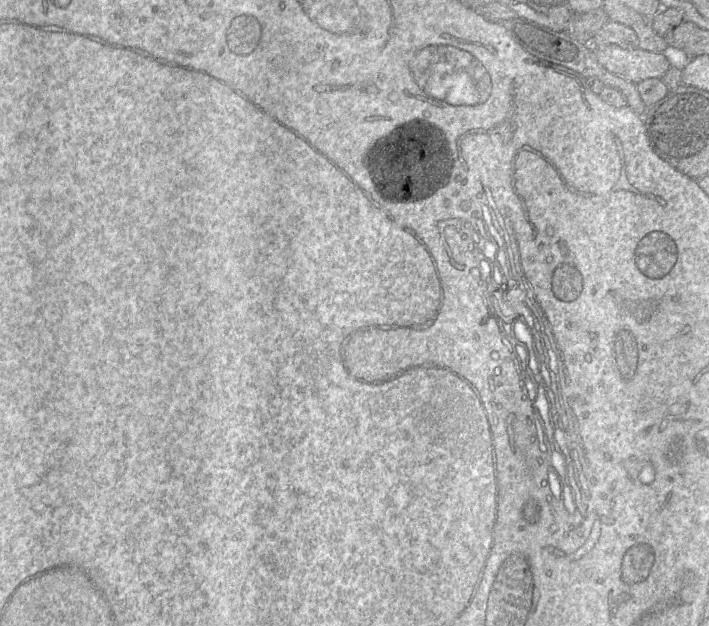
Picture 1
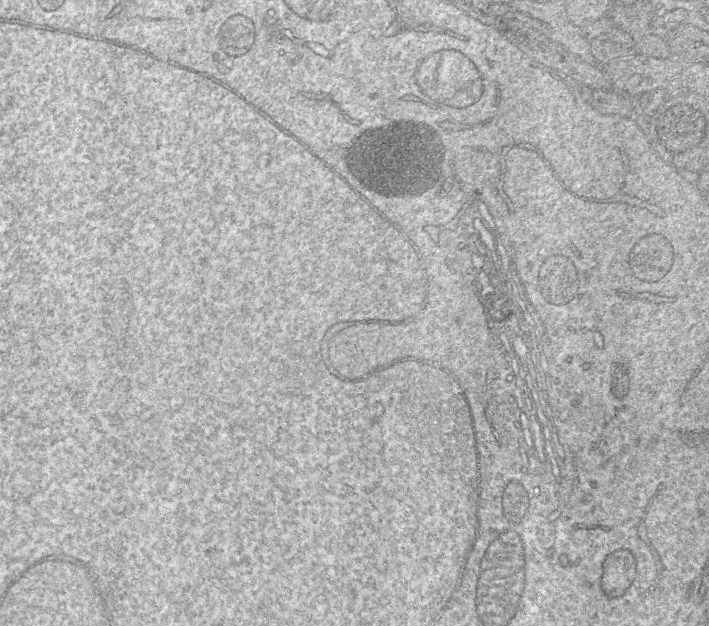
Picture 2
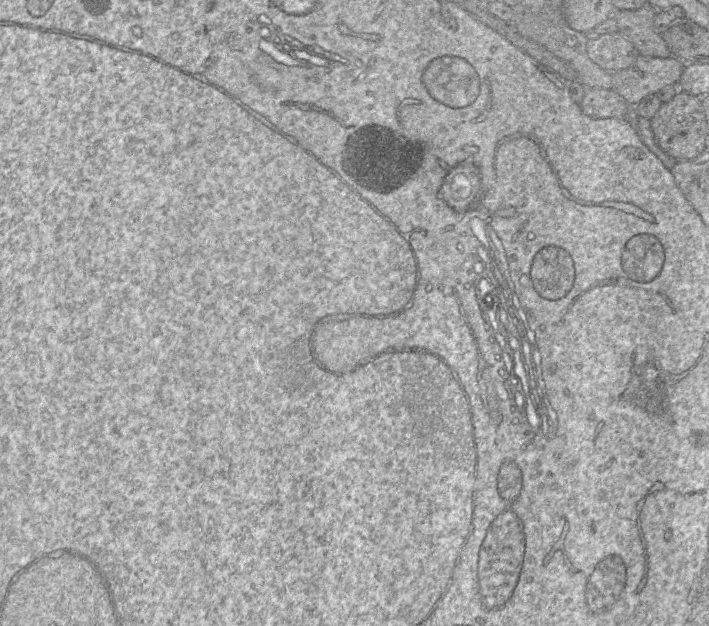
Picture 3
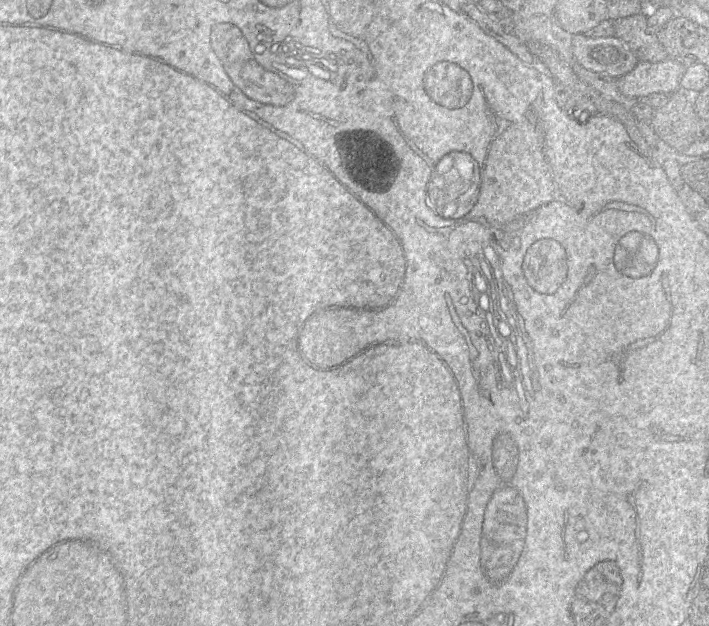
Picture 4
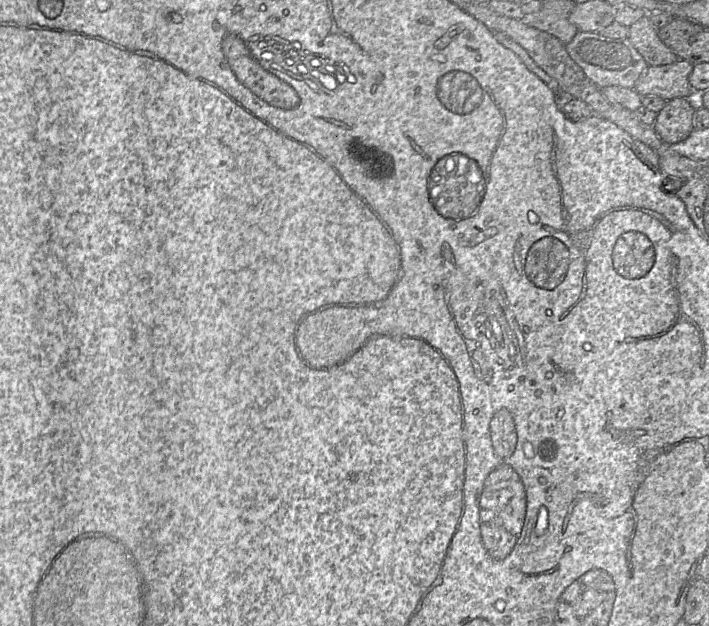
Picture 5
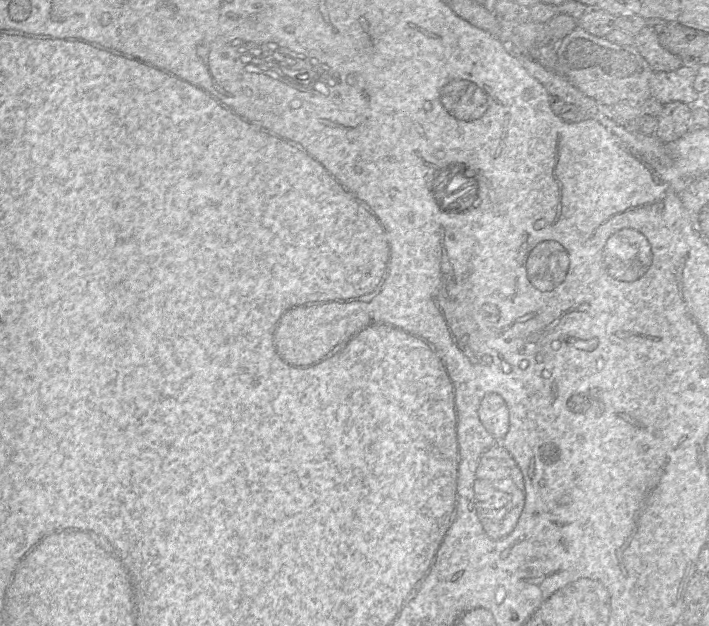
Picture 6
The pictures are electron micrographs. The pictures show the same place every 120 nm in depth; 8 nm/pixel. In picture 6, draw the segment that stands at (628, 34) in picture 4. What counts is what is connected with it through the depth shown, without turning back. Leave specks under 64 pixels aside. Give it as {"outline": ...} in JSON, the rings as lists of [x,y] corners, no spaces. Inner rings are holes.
{"outline":[[[647,26],[634,36],[633,45],[654,72],[671,72],[684,64],[681,58],[661,46],[659,34]]]}

